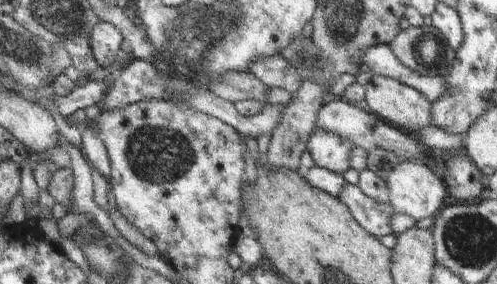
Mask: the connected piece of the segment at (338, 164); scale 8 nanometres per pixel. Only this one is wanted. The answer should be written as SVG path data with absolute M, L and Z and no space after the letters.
M315 129L307 144L307 151L312 156L315 165L331 173L342 173L349 169L351 149L353 145L349 141L341 141L337 135L327 133L323 129Z

